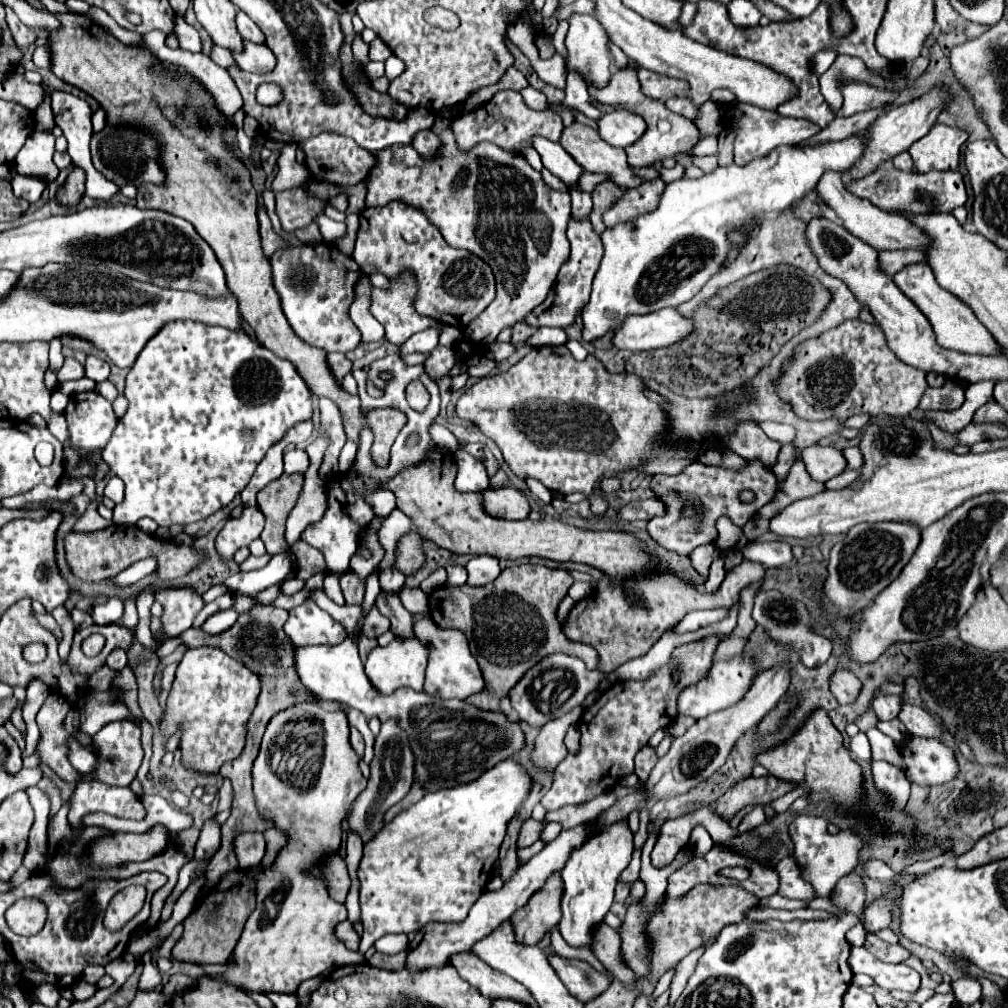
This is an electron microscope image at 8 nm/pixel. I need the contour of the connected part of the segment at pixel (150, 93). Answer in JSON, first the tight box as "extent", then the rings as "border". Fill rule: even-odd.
{"extent":[49,14,405,468],"border":[[[57,14],[57,18],[61,30],[49,36],[53,74],[93,96],[105,108],[109,124],[131,124],[149,130],[163,146],[161,162],[167,172],[167,186],[141,184],[137,188],[137,208],[163,210],[193,224],[223,266],[227,286],[235,294],[239,312],[253,328],[255,338],[275,356],[289,360],[303,376],[305,384],[309,384],[311,394],[327,396],[337,404],[349,440],[359,444],[361,430],[369,428],[373,432],[373,462],[379,468],[387,468],[391,446],[405,426],[405,414],[397,408],[373,408],[363,416],[359,396],[351,396],[343,390],[327,364],[327,354],[321,348],[305,344],[285,320],[279,296],[273,288],[269,258],[265,258],[259,244],[257,192],[243,160],[235,158],[221,140],[221,124],[229,120],[215,110],[213,98],[185,70],[175,76],[155,74],[149,66],[157,60],[149,52],[121,44],[87,16]]]}

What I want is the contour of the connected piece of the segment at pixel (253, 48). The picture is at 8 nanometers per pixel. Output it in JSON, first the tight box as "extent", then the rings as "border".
{"extent":[233,40,275,74],"border":[[[243,40],[243,50],[235,52],[233,58],[241,70],[253,74],[265,74],[275,68],[275,54],[265,44],[253,44],[249,40]]]}

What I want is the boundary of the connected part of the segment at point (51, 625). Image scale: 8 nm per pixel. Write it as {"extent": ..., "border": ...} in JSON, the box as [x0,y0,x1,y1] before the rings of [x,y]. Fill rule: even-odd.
{"extent":[35,614,63,642],"border":[[[35,614],[35,616],[37,616],[37,620],[39,620],[39,624],[41,624],[41,626],[45,626],[49,632],[51,632],[51,630],[55,632],[55,636],[57,636],[57,640],[59,640],[59,642],[63,640],[63,632],[61,632],[59,624],[55,622],[55,618],[53,618],[51,614]]]}

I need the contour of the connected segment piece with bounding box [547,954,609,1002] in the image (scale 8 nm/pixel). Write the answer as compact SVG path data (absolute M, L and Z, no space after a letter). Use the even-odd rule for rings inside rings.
M549 954L547 960L549 960L551 968L557 972L559 980L569 990L569 994L575 996L581 1002L593 1000L609 984L609 972L601 974L583 960L563 958L563 956L557 956L557 954Z

